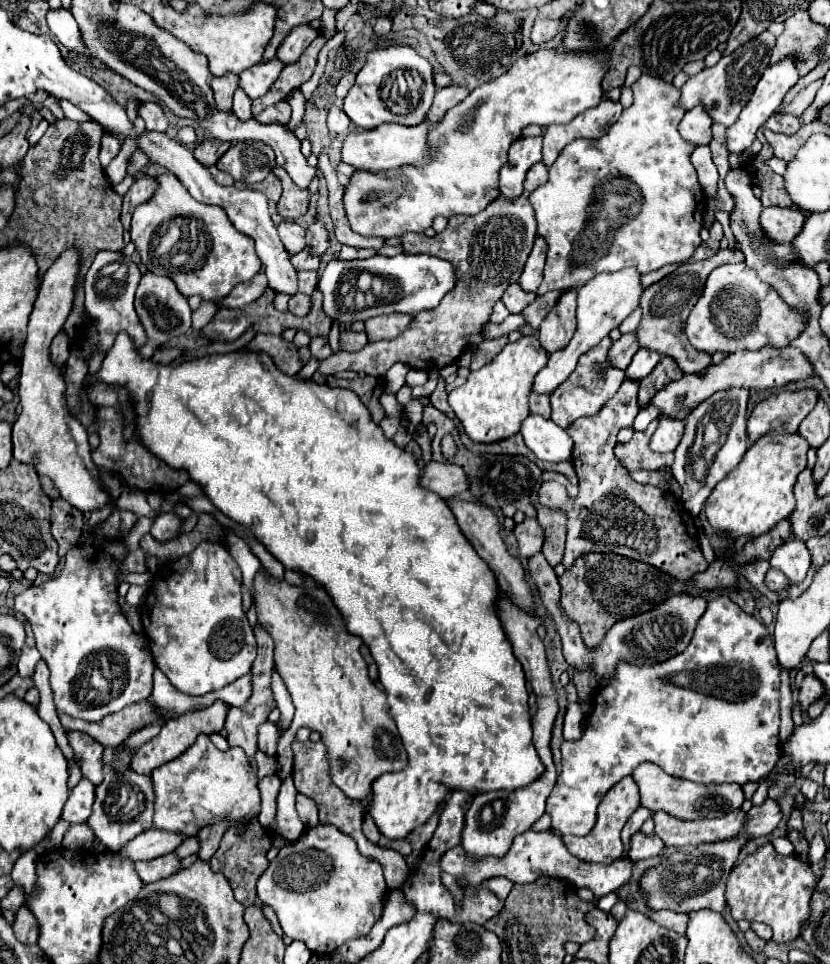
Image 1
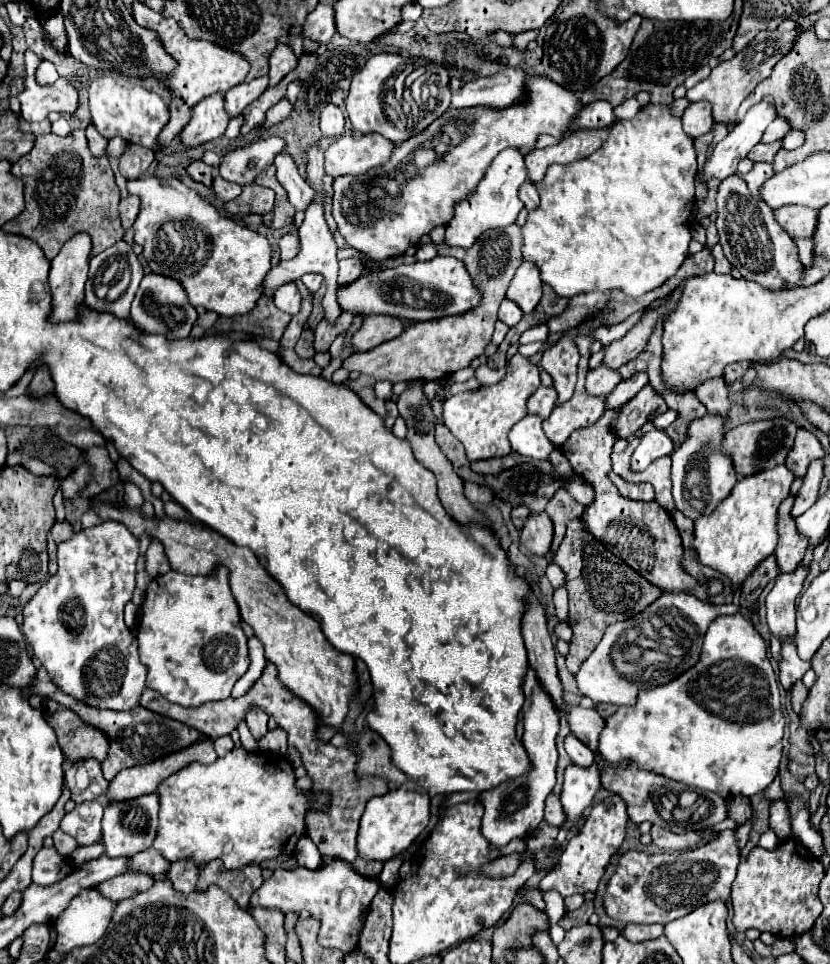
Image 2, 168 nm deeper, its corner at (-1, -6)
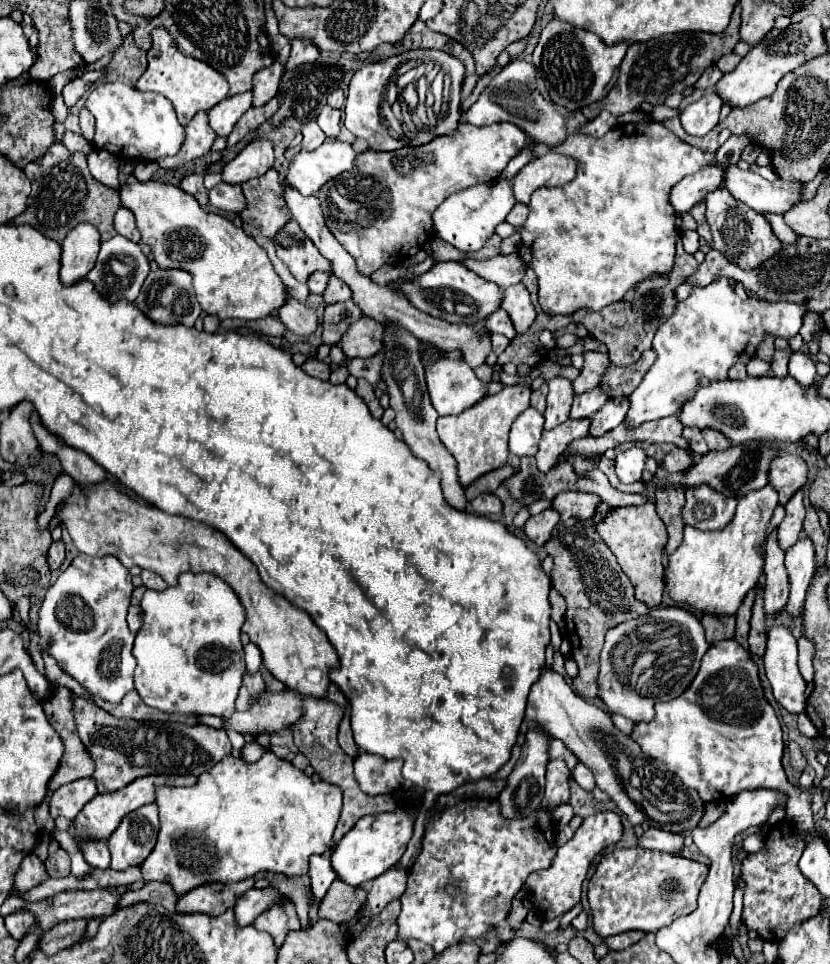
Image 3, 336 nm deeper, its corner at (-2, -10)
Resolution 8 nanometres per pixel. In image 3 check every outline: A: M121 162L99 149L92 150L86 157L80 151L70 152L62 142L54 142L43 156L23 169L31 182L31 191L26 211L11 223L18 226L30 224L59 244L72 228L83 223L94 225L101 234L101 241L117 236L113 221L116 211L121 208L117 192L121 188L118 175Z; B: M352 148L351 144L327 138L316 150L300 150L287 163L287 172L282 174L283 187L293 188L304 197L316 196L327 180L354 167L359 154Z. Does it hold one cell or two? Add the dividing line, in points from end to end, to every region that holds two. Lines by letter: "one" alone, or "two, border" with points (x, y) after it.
A: two, border (87, 157), (86, 163), (89, 173), (95, 179), (116, 191)
B: one

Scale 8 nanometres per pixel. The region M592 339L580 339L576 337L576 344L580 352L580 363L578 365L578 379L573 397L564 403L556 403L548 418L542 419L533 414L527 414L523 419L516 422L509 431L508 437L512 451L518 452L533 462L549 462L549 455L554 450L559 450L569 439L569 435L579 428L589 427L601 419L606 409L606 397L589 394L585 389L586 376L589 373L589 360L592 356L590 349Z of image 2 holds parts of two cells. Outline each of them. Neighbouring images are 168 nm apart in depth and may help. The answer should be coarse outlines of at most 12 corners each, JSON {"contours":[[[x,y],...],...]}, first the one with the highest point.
{"contours":[[[576,337],[580,352],[573,397],[556,403],[543,431],[557,447],[601,419],[606,397],[585,389],[592,339]],[[527,414],[508,437],[512,451],[549,462],[559,450],[543,431],[543,419]]]}

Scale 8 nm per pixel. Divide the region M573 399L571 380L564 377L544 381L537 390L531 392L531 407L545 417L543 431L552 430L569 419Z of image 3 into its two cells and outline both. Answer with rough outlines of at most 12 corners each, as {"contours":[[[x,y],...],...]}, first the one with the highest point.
{"contours":[[[571,380],[547,382],[543,431],[569,419],[574,399]],[[545,381],[531,392],[531,407],[543,415],[549,387]]]}

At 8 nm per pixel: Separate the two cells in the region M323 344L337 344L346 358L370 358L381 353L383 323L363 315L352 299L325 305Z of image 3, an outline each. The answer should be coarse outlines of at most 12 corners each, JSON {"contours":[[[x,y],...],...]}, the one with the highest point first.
{"contours":[[[352,299],[325,305],[323,344],[337,344],[362,317]],[[362,315],[339,341],[346,358],[381,353],[383,323]]]}

